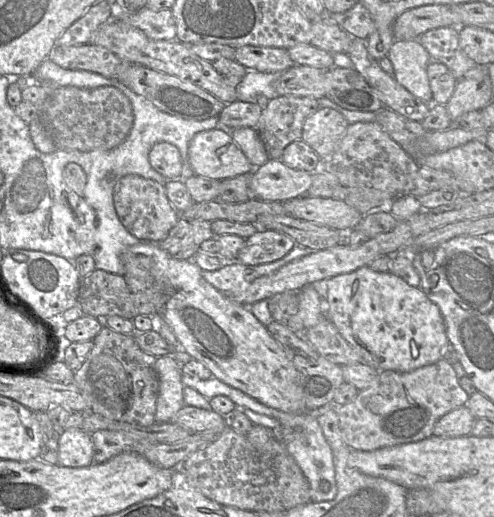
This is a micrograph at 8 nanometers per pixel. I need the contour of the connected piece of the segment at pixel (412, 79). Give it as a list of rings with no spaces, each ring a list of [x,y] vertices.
[[[418,39],[395,40],[388,58],[395,70],[395,80],[421,101],[432,104],[427,76],[431,58],[421,42]]]

